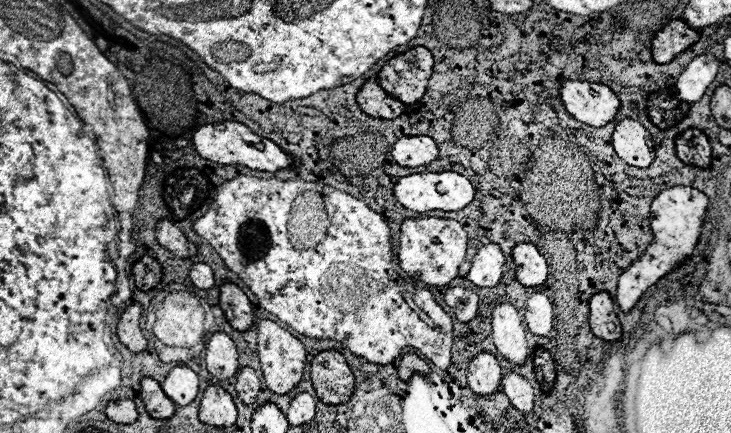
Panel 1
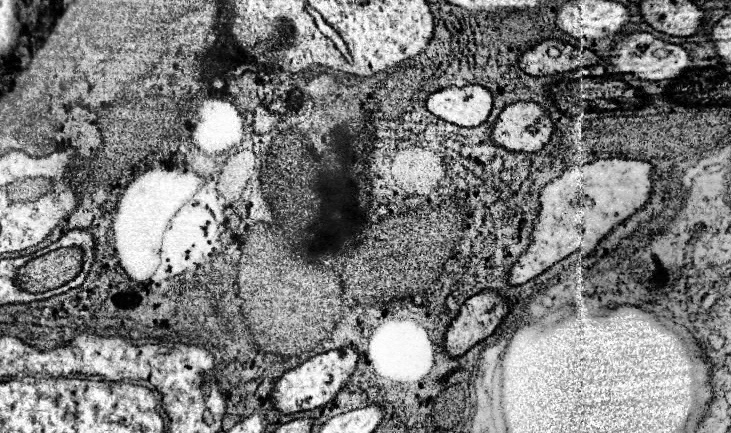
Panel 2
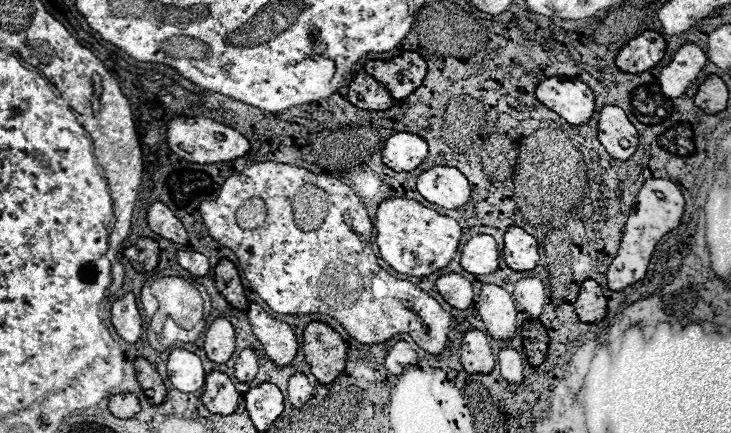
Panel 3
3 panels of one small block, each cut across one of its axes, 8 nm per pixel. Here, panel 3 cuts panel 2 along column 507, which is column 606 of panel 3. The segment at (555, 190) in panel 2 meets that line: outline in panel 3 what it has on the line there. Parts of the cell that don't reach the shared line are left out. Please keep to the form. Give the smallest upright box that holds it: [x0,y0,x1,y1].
[608,178,686,292]

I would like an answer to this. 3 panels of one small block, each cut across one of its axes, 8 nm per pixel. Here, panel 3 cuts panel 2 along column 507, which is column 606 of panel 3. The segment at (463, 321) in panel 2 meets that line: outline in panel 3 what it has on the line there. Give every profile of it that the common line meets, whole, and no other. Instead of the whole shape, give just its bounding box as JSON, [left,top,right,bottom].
[574,280,608,322]

